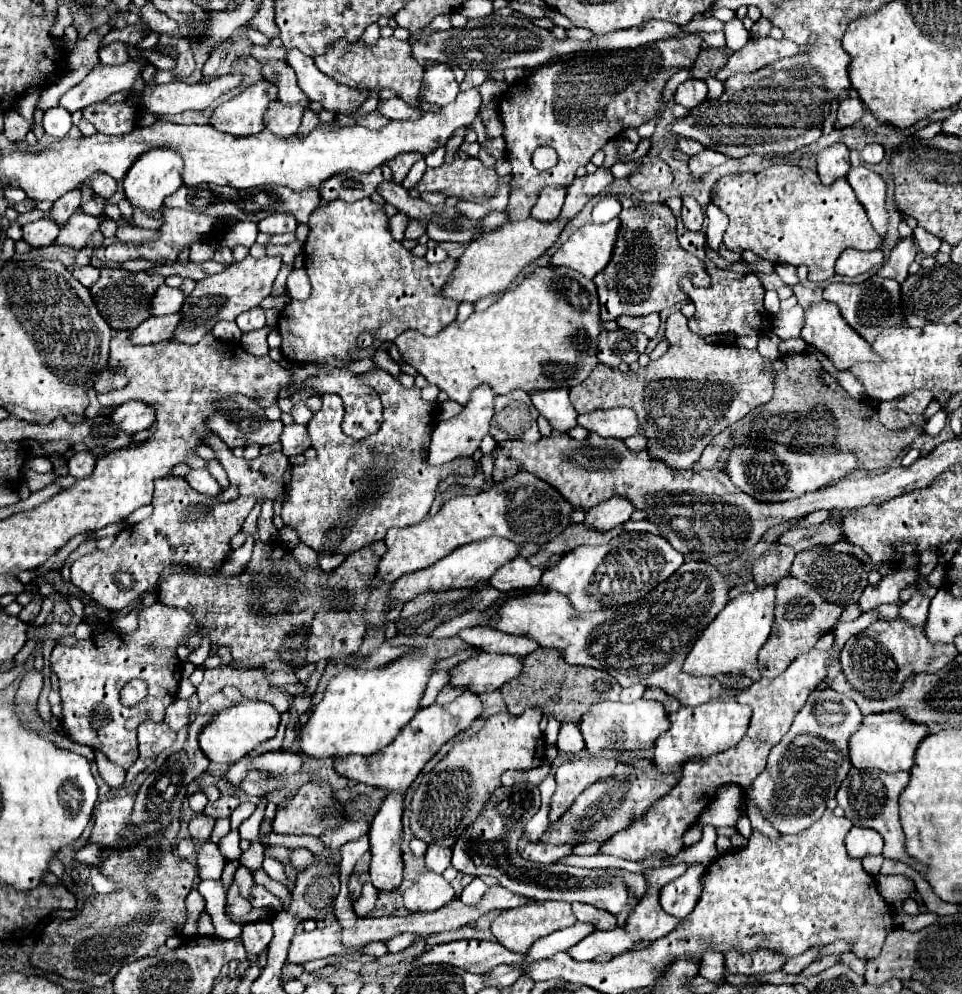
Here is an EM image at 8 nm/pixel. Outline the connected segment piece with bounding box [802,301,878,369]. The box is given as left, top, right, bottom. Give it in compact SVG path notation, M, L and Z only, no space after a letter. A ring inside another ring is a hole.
M820 301L804 311L804 327L802 327L802 339L822 351L836 369L850 369L856 361L878 361L878 355L872 353L870 343L866 343L846 321L840 317L840 309L836 305L830 305L830 301Z

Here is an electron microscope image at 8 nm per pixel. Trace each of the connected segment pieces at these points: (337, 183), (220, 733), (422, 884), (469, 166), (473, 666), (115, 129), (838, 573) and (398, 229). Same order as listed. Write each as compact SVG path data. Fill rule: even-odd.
M377 167L370 173L338 173L336 177L330 177L320 187L320 197L324 201L342 199L354 203L360 201L362 197L370 197L383 181L381 167Z
M242 701L238 705L226 707L222 711L218 711L214 715L214 719L204 725L204 729L200 731L198 743L200 749L204 751L204 755L214 761L214 763L230 763L234 765L236 761L240 761L244 755L248 755L258 743L272 739L276 735L280 723L280 713L264 701Z
M424 869L420 871L412 887L404 891L402 897L404 897L404 907L410 909L412 913L436 911L454 899L454 889L442 875L436 875L430 869Z
M454 153L452 163L442 163L440 167L428 167L420 183L410 191L412 197L418 197L422 191L430 193L444 193L446 197L456 197L458 201L468 201L468 203L490 203L496 191L500 189L498 183L500 175L496 173L494 167L486 167L478 157L468 157L462 159L460 153Z
M480 651L472 659L456 665L450 675L452 675L452 685L464 685L472 693L482 693L482 691L494 691L502 687L504 683L512 681L514 677L520 675L522 669L522 655L504 655L504 653L488 653Z
M102 101L89 105L83 110L83 117L96 127L96 131L106 135L124 135L132 131L140 115L142 109L136 109L126 101L116 101L116 103Z
M816 545L804 553L796 553L796 559L792 563L792 575L798 579L804 579L810 583L826 601L838 603L838 605L850 605L858 603L860 593L868 585L868 573L860 559L848 553L834 553L826 545ZM814 571L814 573L812 573Z
M398 213L398 215L394 215L392 219L390 219L390 233L392 233L392 237L396 239L396 241L402 241L404 239L404 229L406 229L406 225L408 225L408 217L404 215L404 213Z

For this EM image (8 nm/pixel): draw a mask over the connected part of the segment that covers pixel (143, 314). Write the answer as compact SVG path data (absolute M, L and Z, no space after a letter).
M102 267L100 269L100 279L90 287L92 299L98 307L98 311L106 317L110 327L114 331L120 329L136 329L138 325L144 323L144 319L150 317L150 303L152 303L152 293L164 283L164 277L160 275L148 275L146 271L126 271L126 269L116 269L116 267Z

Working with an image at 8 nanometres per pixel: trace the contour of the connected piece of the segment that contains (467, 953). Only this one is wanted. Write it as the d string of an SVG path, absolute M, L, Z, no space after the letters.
M464 939L432 947L414 963L414 967L428 963L446 963L470 973L488 973L496 965L524 965L524 957L526 953L512 953L496 941Z

